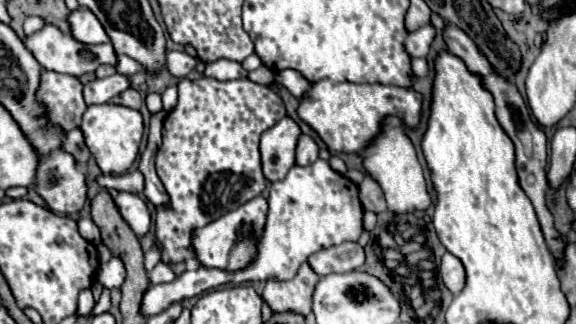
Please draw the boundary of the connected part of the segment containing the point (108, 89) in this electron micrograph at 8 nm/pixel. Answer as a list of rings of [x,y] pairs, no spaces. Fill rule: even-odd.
[[[114,73],[106,79],[94,79],[84,85],[84,101],[86,101],[86,105],[108,103],[112,97],[120,95],[128,87],[130,87],[128,77],[124,77],[120,73]]]

